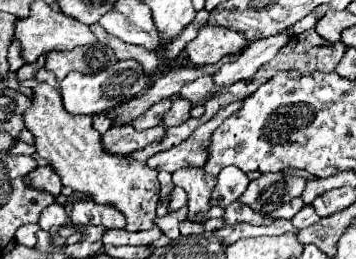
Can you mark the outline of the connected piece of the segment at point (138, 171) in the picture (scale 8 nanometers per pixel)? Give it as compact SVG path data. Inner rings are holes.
M39 83L33 89L33 105L25 111L25 127L35 137L35 149L41 157L45 157L53 171L61 177L63 185L71 187L77 193L89 195L95 203L113 205L119 209L125 219L129 231L143 231L155 225L155 207L159 199L159 181L157 171L145 167L141 161L133 161L125 155L109 153L103 147L101 133L93 127L91 117L87 115L71 115L65 111L61 95L55 87L47 83Z

